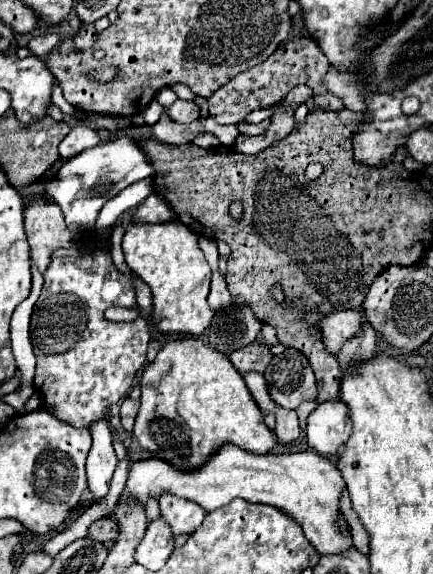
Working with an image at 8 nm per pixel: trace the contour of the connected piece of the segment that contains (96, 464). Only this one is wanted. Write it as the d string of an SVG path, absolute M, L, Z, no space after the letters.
M107 409L99 421L89 425L93 443L87 455L87 481L95 501L107 495L113 471L117 467L117 457L113 451L113 435L109 431L109 417L111 409Z

